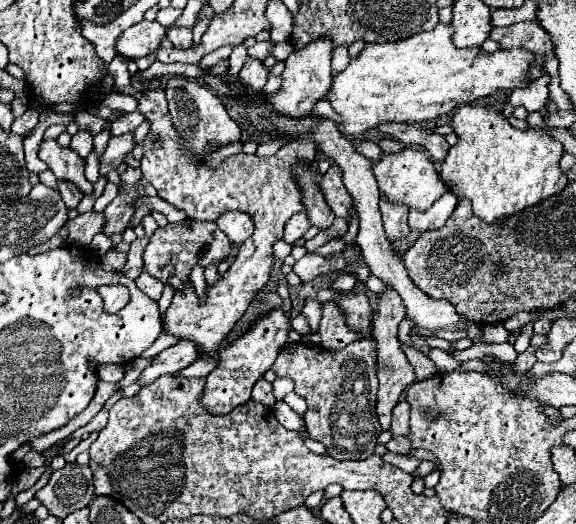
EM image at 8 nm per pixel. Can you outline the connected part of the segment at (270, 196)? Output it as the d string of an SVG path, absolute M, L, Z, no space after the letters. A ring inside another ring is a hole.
M149 82L143 84L143 88L145 96L139 100L137 110L151 120L151 130L143 140L145 156L141 160L141 172L143 178L155 186L159 198L173 204L177 210L183 210L191 220L217 220L217 216L223 212L239 210L247 212L255 222L253 236L241 244L231 268L221 274L213 286L207 286L203 300L197 296L193 284L187 282L179 292L175 292L171 306L165 310L165 334L177 336L179 340L191 340L195 342L201 358L213 358L221 350L235 322L247 310L249 302L267 284L273 266L271 246L283 238L285 222L293 214L305 212L303 192L293 168L299 164L299 160L305 162L305 166L311 166L317 148L311 142L287 142L269 158L241 152L227 158L217 170L213 170L205 164L203 156L187 152L187 148L179 144L179 136L175 136L175 130L171 128L165 90L153 88ZM155 138L159 138L163 144L153 146ZM191 160L201 160L201 164L191 164Z

